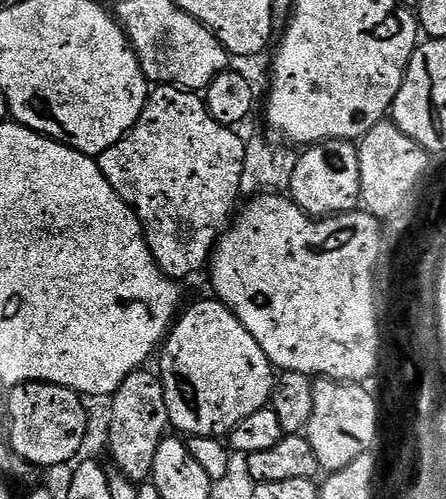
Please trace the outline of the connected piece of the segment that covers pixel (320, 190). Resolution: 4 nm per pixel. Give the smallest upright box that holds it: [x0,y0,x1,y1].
[289,139,361,217]

